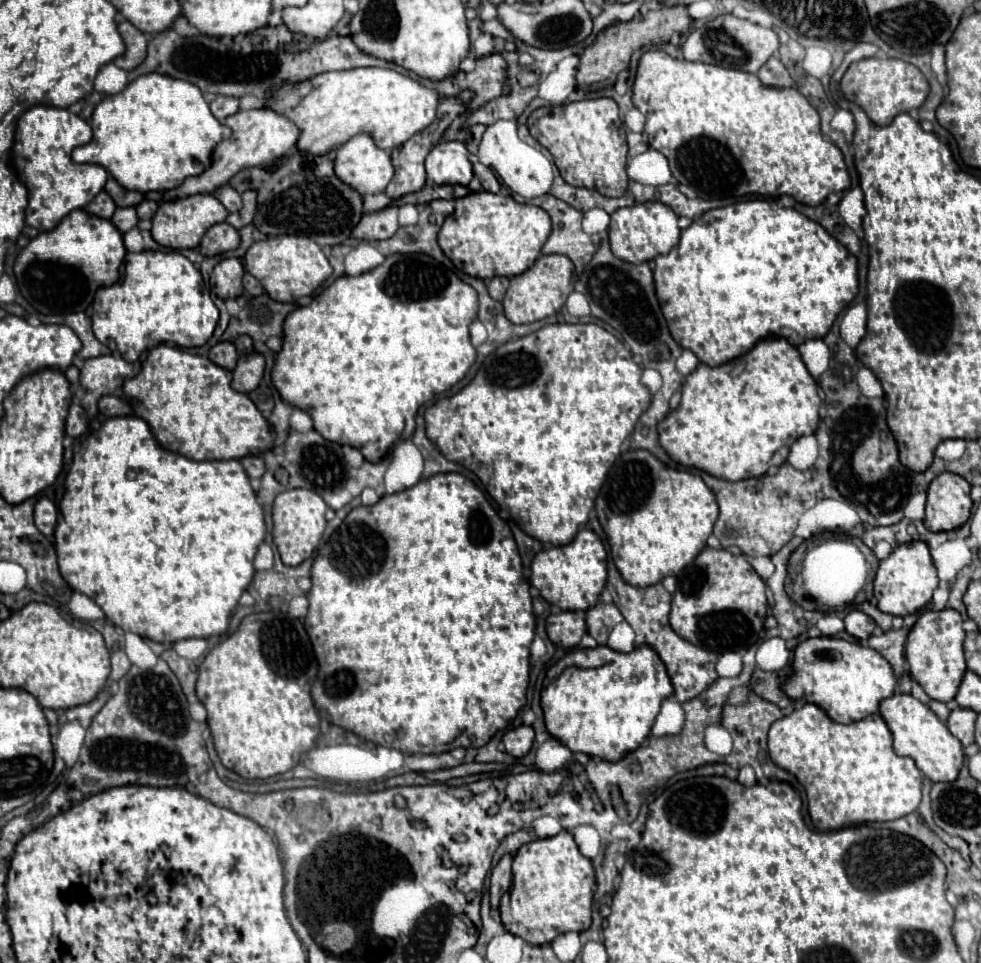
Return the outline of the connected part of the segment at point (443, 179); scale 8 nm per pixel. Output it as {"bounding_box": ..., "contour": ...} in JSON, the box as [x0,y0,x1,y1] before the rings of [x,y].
{"bounding_box":[426,141,474,185],"contour":[[[442,141],[426,157],[426,173],[436,185],[468,185],[474,177],[468,149],[460,141]]]}

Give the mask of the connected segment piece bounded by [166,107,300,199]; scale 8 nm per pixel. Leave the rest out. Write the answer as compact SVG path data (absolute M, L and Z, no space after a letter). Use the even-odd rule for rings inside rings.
M268 107L262 109L250 109L250 111L238 111L230 117L226 117L224 125L232 129L232 137L224 143L216 145L216 151L212 155L212 167L204 171L204 175L196 179L186 179L184 187L172 189L166 193L166 199L176 199L176 195L196 195L196 193L212 193L216 187L222 187L228 183L232 175L236 175L240 169L256 167L256 165L268 165L280 155L288 155L300 139L300 129L286 117L280 115Z

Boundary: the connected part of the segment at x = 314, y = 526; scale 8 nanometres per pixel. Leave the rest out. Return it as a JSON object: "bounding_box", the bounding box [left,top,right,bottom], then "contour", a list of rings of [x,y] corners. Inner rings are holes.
{"bounding_box":[272,489,328,567],"contour":[[[286,489],[280,495],[276,495],[272,511],[272,521],[274,521],[272,537],[284,565],[296,567],[314,553],[326,527],[326,517],[324,517],[326,507],[328,505],[324,503],[324,499],[312,489]]]}

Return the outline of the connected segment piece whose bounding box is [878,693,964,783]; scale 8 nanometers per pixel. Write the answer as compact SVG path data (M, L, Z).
M894 693L892 697L884 699L880 703L880 711L882 719L886 721L888 729L892 731L894 737L894 751L896 755L902 757L912 757L916 767L932 781L952 781L956 779L962 763L964 763L964 751L960 741L948 731L948 727L932 713L932 709L914 699L912 695L906 693Z

